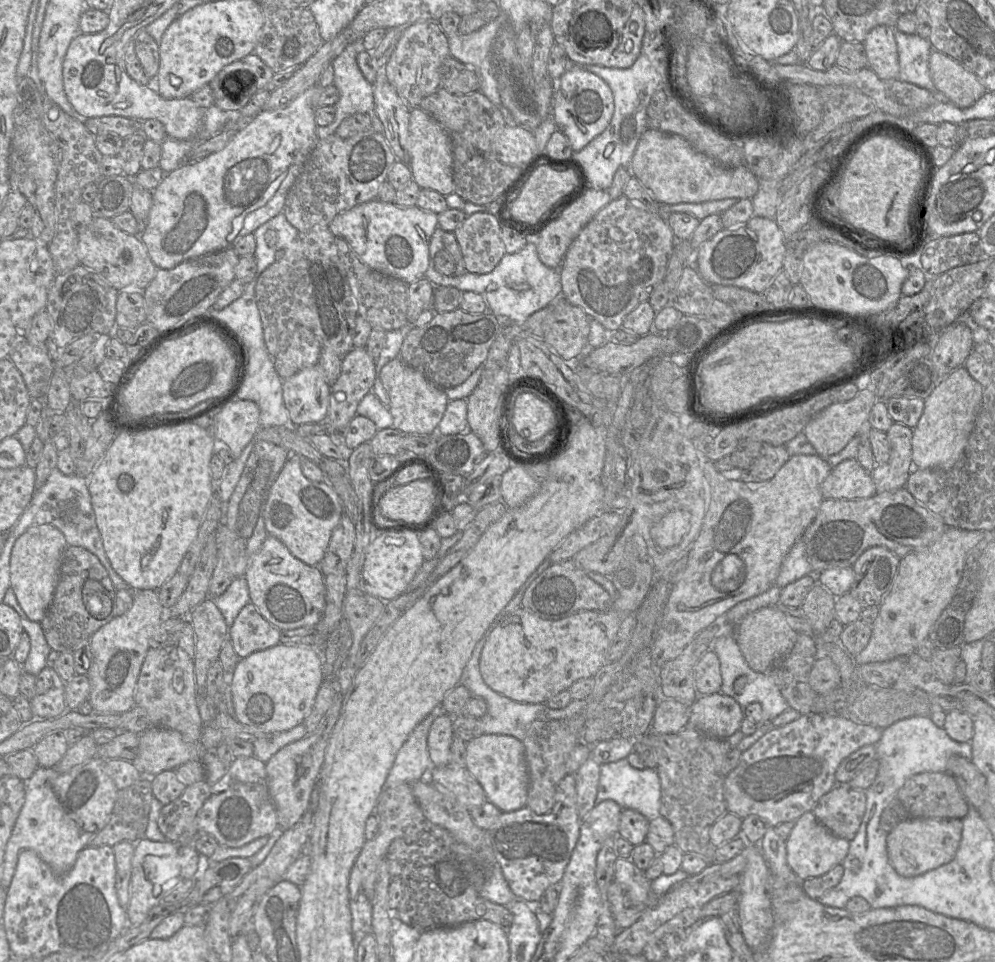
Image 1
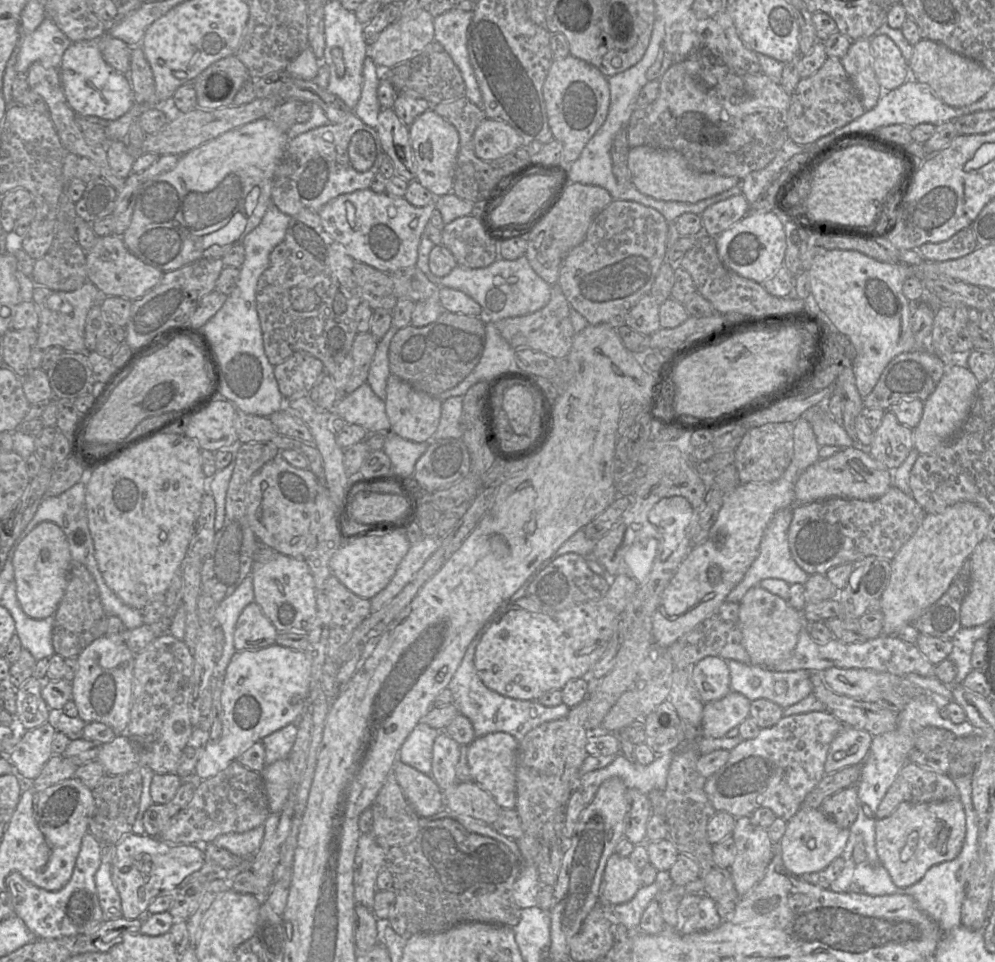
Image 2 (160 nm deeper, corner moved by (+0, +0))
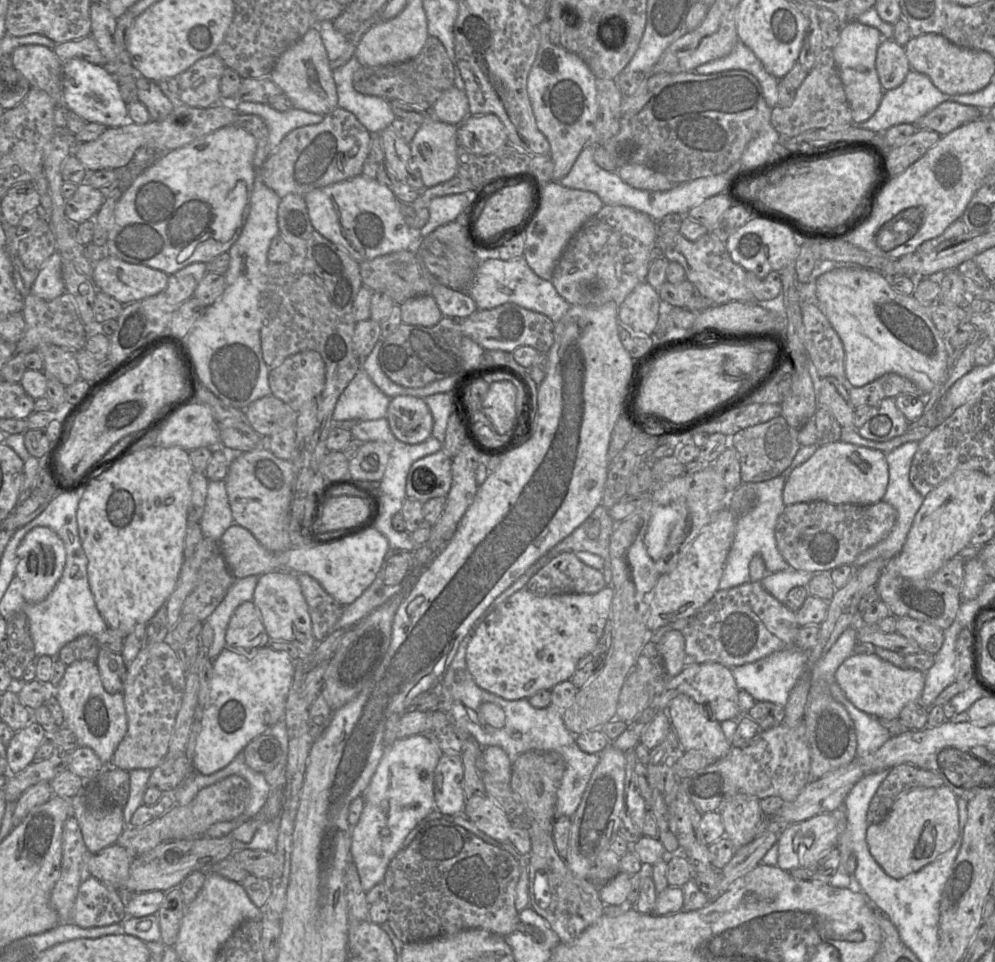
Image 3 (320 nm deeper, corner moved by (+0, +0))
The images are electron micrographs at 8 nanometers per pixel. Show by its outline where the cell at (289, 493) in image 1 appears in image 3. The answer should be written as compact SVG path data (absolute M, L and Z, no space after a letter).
M268 448L241 452L230 463L224 481L234 522L249 530L271 552L290 549L289 515L296 481L292 461L276 457Z

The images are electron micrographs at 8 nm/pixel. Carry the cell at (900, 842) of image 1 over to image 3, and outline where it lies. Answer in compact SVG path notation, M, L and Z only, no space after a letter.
M945 785L913 788L898 797L884 820L868 825L869 851L887 875L904 878L951 849L959 835L957 798Z

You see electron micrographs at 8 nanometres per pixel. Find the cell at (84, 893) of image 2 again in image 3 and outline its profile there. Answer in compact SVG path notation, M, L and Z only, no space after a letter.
M73 816L68 817L63 825L62 831L61 876L55 884L50 896L50 903L58 913L60 923L71 923L71 912L79 887L81 883L91 875L87 869L90 855L92 855L92 853L87 849L84 843L76 818Z

